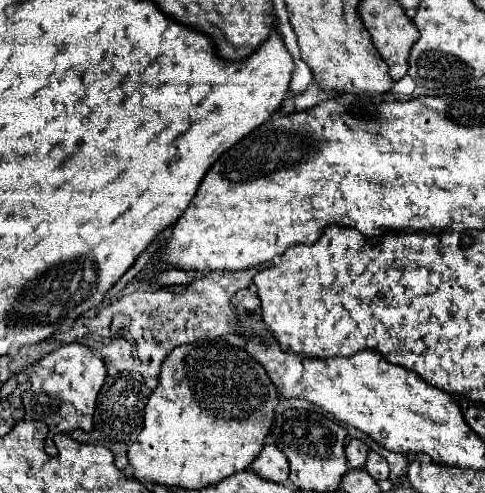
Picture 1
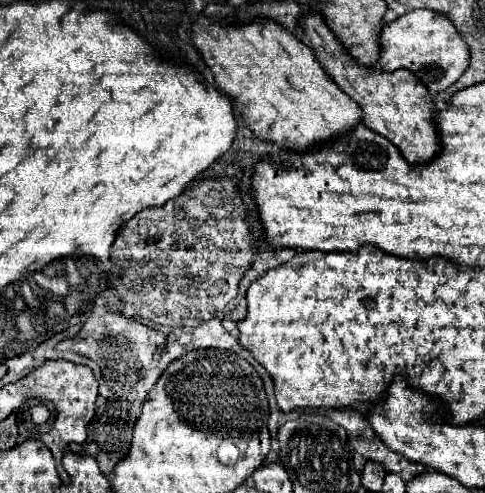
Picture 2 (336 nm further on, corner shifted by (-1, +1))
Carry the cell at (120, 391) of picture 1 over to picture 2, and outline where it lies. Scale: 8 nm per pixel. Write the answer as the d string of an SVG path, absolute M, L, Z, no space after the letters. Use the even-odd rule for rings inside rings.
M116 397L108 399L108 405L106 409L96 409L96 415L94 419L90 421L88 425L88 439L84 445L68 445L68 449L72 453L84 453L84 455L90 455L98 461L100 465L100 471L108 477L114 469L114 465L124 459L126 451L130 451L130 443L132 443L132 427L134 427L134 421L136 421L136 411L132 411L132 403L128 401L118 401Z

